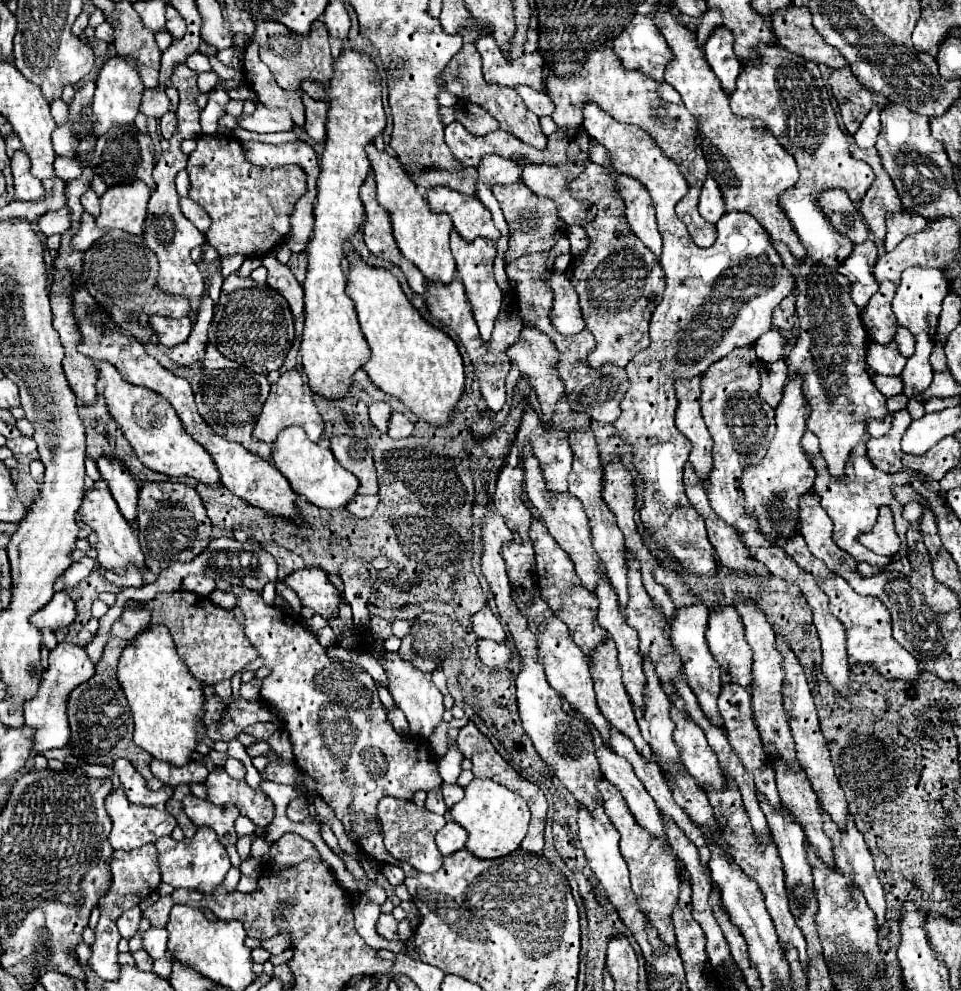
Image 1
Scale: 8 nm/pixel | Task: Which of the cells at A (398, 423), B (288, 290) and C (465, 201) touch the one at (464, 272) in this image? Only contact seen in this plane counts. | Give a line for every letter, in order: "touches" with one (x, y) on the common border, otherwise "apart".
A: apart
B: apart
C: touches (474, 239)

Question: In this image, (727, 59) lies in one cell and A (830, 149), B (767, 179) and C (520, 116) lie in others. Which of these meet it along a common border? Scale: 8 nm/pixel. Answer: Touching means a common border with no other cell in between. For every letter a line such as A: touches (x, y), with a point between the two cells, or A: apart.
A: touches (736, 79)
B: touches (714, 72)
C: apart

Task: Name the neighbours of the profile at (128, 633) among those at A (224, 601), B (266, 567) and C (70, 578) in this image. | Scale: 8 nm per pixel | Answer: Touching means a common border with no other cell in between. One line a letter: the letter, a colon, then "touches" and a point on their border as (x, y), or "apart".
A: apart
B: touches (120, 614)
C: apart

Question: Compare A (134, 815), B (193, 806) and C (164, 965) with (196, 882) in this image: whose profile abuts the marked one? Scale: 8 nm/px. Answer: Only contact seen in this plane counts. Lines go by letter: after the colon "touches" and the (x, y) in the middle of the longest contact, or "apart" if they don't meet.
A: touches (162, 836)
B: touches (215, 833)
C: apart

